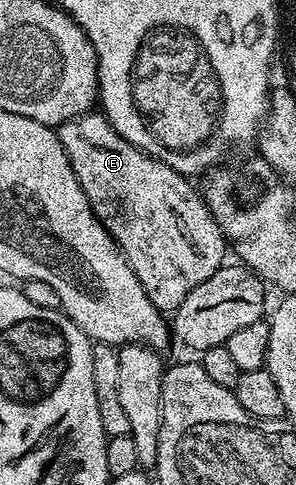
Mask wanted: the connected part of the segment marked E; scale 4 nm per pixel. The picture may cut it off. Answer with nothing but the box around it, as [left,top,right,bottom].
[58,113,226,313]

